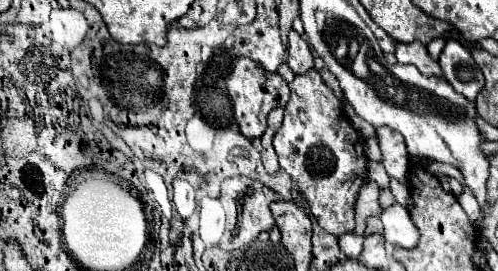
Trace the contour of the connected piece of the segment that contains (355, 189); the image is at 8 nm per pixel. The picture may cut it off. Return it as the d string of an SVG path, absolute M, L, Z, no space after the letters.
M317 69L297 75L289 83L289 89L291 99L289 105L285 105L285 119L273 139L279 165L297 183L321 229L341 237L355 227L353 207L367 169L363 143L345 119L341 101L329 85L325 85Z

